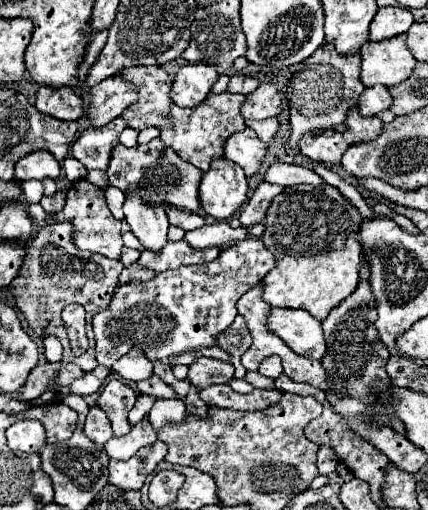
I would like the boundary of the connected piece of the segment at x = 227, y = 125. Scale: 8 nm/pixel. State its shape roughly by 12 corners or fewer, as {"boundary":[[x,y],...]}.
{"boundary":[[162,66],[118,70],[138,100],[120,118],[202,172],[246,128],[244,94],[206,96],[196,108],[170,98]]}

